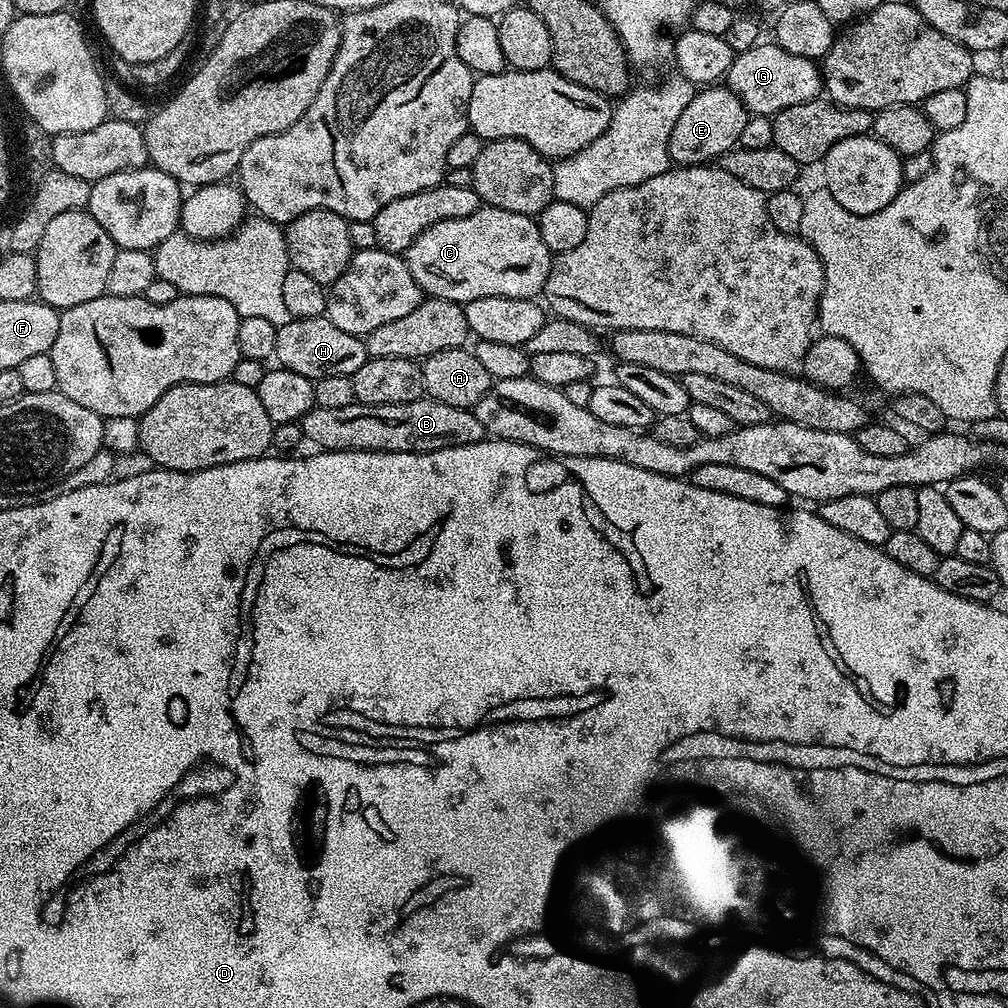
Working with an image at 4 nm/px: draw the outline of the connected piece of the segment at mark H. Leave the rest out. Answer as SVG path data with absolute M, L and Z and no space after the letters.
M327 315L315 316L314 318L294 318L290 322L279 325L276 330L276 355L275 363L286 370L294 370L294 374L302 374L313 382L331 376L352 377L370 359L367 343L361 337L354 334L346 334L334 322L328 320Z

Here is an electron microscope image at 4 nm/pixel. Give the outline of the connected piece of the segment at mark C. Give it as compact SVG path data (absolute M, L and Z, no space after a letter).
M482 206L466 218L443 220L418 234L418 238L414 238L408 247L406 259L410 274L414 274L414 282L418 282L421 293L466 305L472 300L491 296L523 300L539 297L550 274L554 254L546 242L542 242L540 225L533 217Z

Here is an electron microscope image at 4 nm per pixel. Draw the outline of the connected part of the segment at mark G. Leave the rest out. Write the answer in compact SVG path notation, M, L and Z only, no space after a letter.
M761 42L755 48L738 52L733 55L732 65L726 77L727 87L740 95L740 100L749 113L754 116L773 117L777 112L786 110L790 106L798 106L802 102L817 99L822 92L822 68L817 61L800 58L782 50L774 42Z

